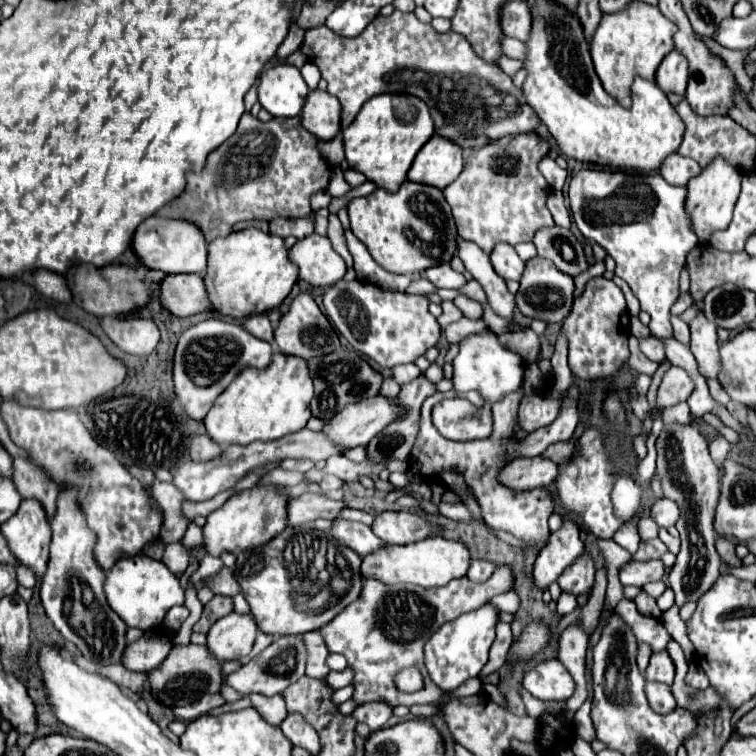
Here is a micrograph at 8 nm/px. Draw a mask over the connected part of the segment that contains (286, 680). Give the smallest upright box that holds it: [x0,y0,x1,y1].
[224,636,306,696]

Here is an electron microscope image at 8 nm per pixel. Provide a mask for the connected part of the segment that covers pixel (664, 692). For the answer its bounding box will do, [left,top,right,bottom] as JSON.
[646,682,676,714]

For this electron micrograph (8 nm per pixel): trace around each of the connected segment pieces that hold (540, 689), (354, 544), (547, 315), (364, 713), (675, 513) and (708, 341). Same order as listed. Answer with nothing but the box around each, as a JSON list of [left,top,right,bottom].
[[524,658,574,700],[332,520,388,556],[516,256,574,322],[352,702,392,732],[650,498,680,528],[690,312,722,380]]

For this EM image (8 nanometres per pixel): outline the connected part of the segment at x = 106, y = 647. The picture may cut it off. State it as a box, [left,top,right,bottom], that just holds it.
[40,488,126,666]

